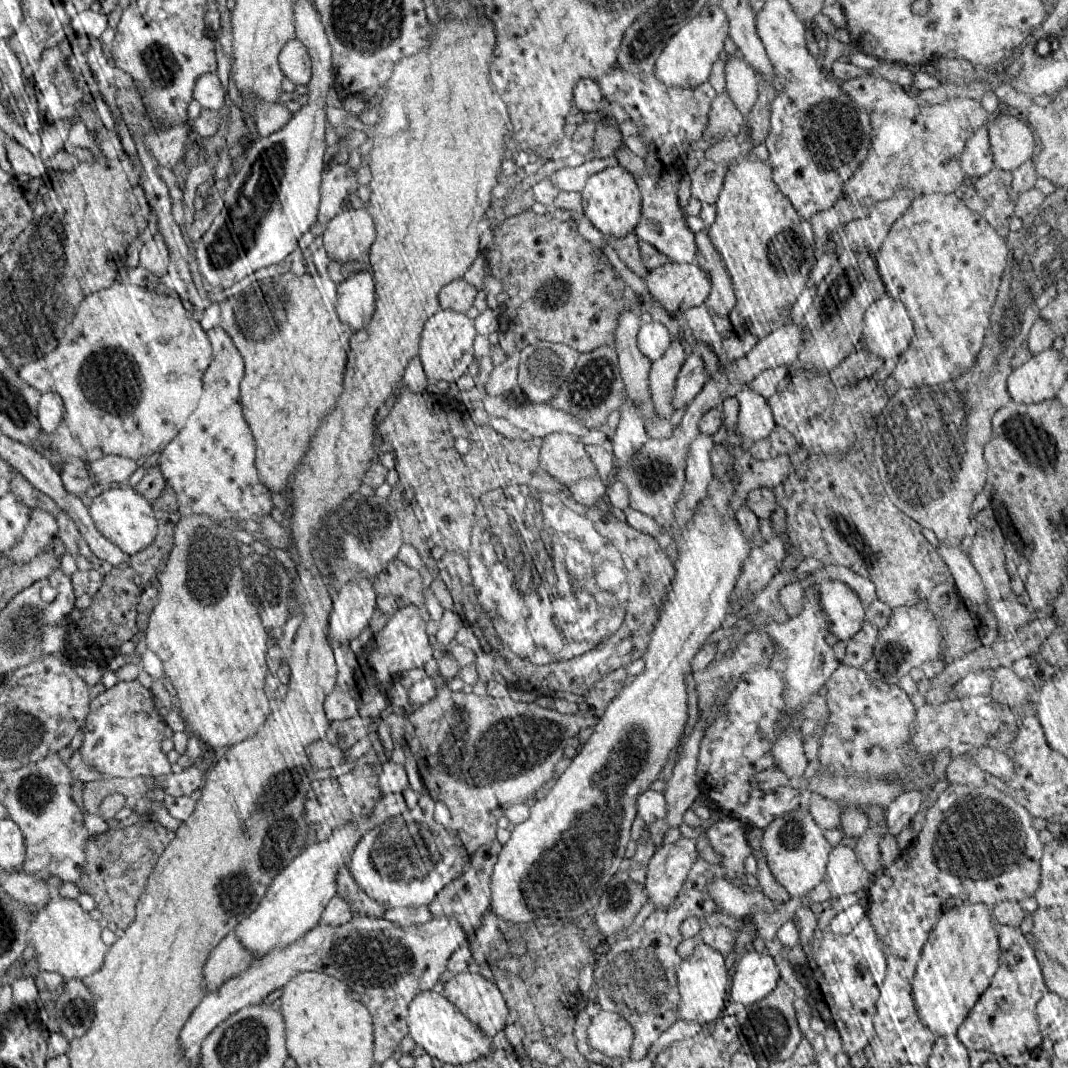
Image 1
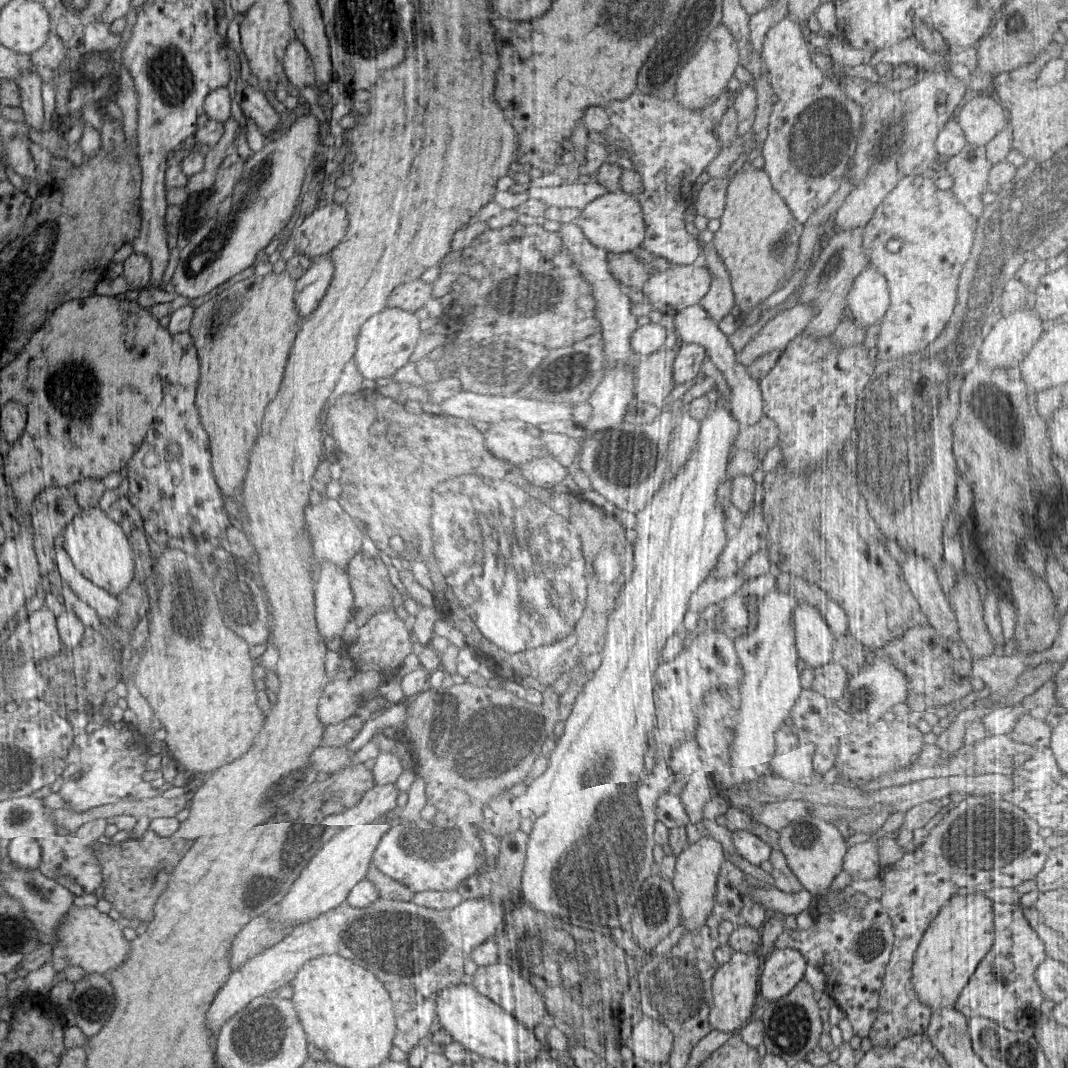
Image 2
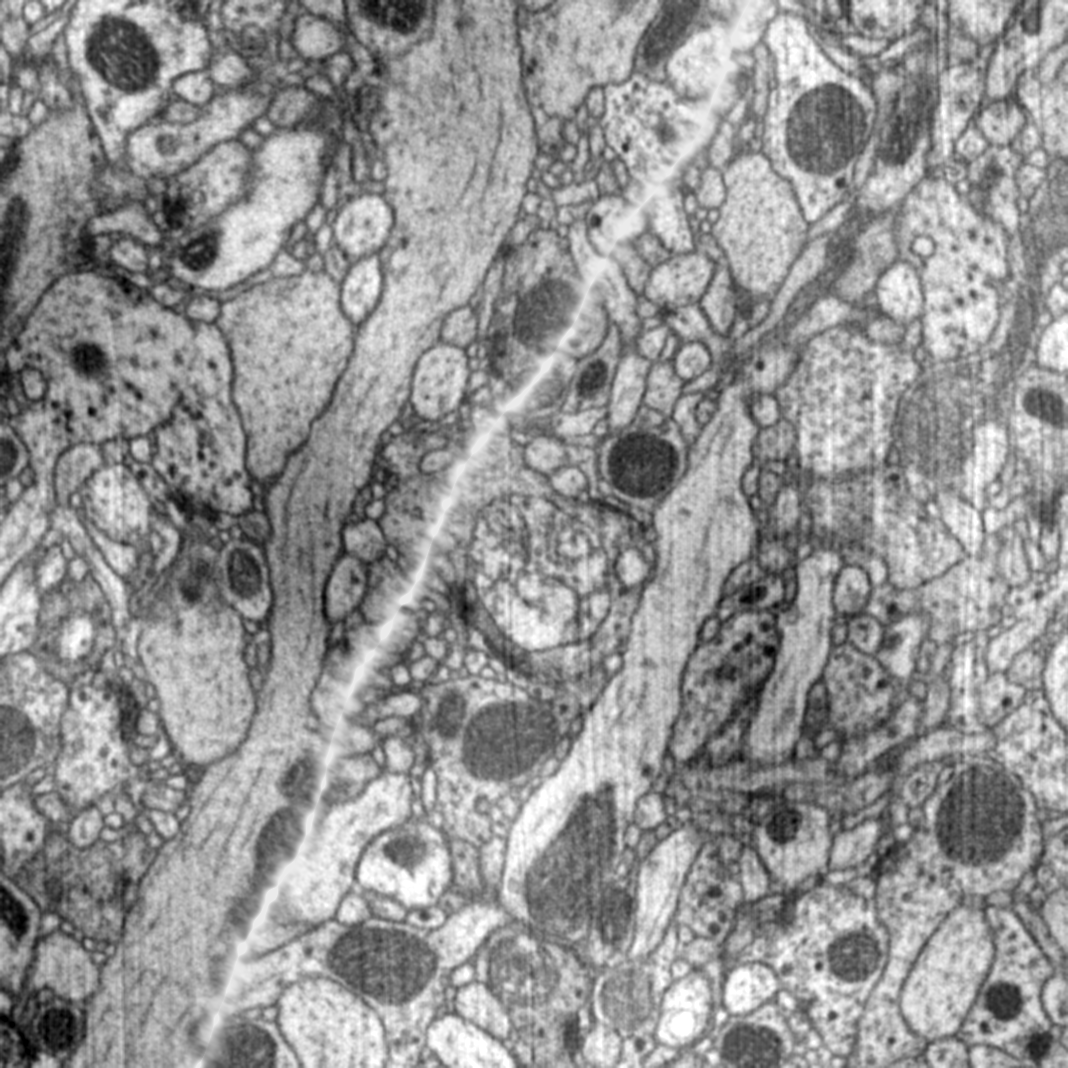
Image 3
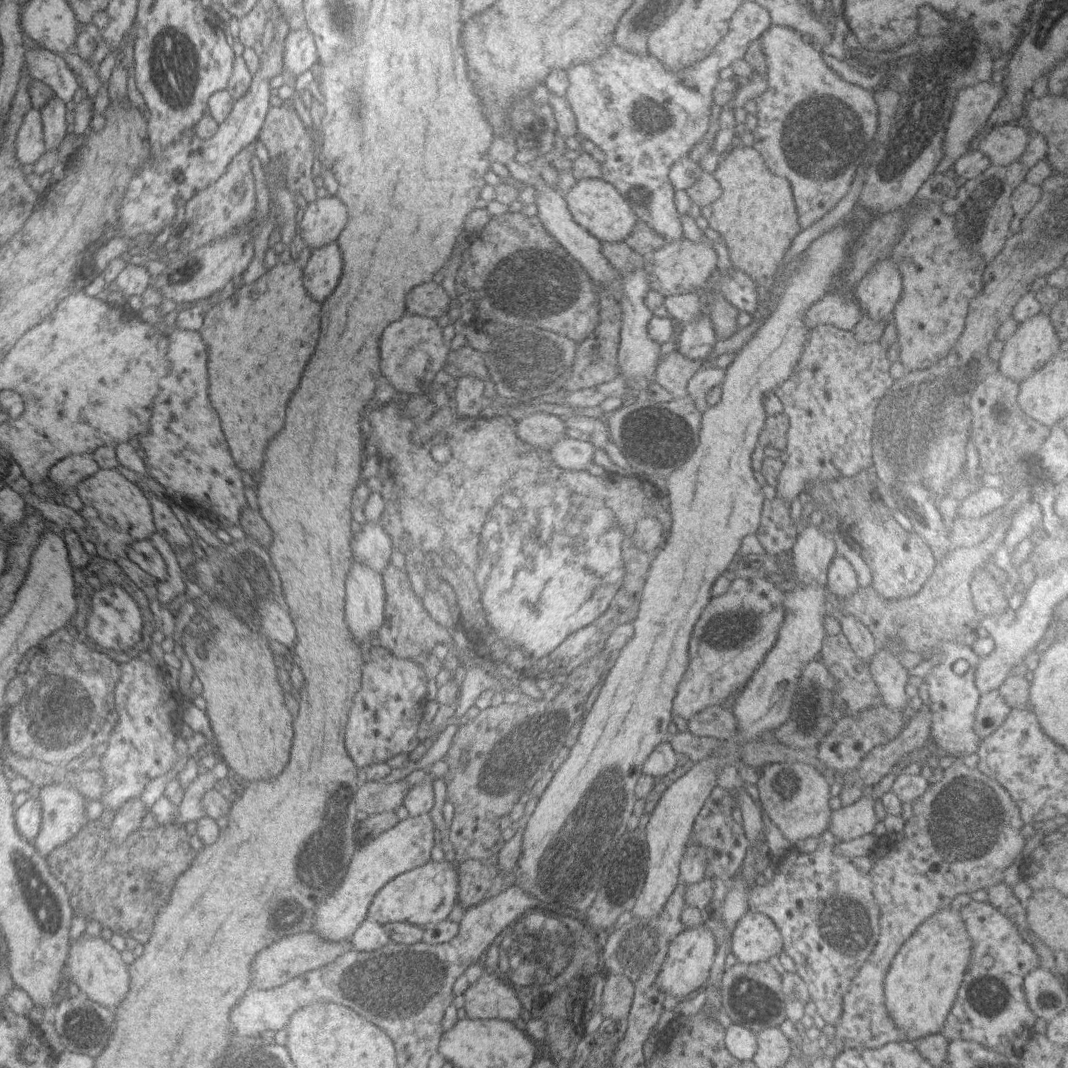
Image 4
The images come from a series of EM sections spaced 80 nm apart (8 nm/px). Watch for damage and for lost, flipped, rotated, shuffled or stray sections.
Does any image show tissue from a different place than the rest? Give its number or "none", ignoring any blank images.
none

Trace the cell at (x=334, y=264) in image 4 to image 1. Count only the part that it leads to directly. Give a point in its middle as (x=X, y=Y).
(x=357, y=303)

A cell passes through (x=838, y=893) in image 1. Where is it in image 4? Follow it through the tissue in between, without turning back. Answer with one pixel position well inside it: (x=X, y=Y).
(x=860, y=820)

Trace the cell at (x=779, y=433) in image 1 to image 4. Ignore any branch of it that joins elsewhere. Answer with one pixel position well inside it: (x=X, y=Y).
(x=774, y=434)

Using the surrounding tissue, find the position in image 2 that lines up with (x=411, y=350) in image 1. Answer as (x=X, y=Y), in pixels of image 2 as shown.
(x=351, y=346)

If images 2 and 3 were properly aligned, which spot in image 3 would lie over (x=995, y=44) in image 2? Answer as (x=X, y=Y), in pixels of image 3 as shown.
(x=1013, y=45)

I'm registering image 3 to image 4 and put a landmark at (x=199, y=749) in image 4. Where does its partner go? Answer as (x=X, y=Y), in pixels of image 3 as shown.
(x=149, y=755)

